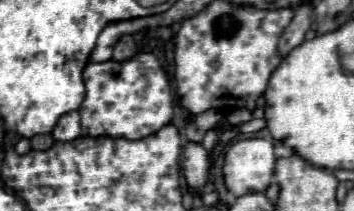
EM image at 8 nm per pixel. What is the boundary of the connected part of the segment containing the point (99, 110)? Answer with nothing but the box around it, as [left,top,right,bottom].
[79,52,173,140]

